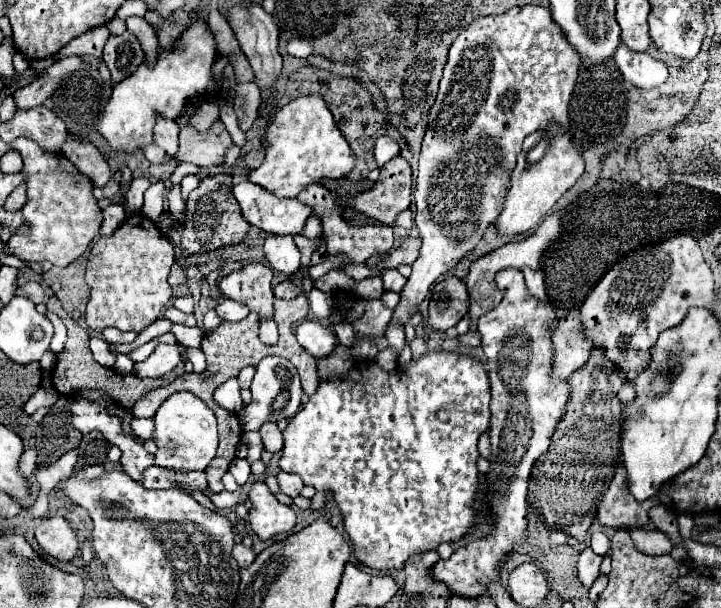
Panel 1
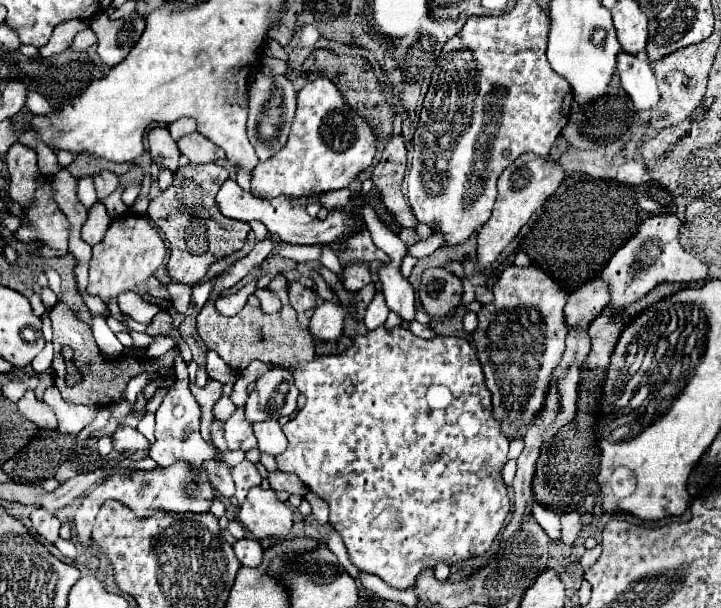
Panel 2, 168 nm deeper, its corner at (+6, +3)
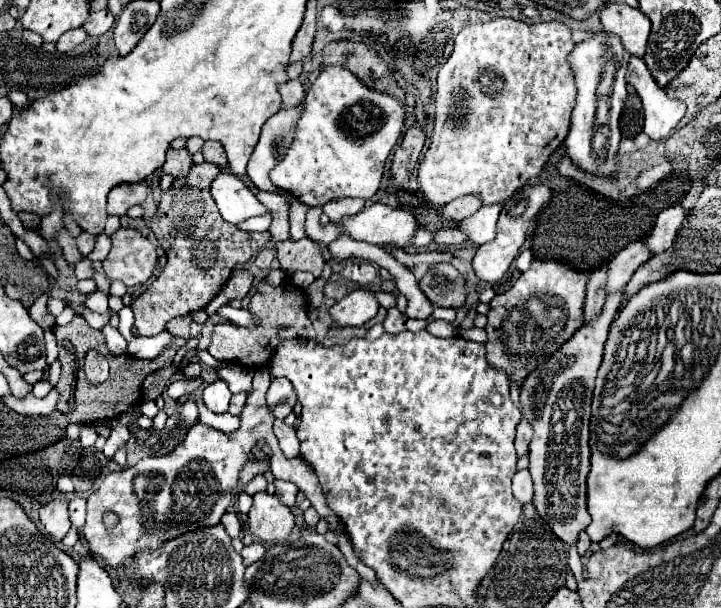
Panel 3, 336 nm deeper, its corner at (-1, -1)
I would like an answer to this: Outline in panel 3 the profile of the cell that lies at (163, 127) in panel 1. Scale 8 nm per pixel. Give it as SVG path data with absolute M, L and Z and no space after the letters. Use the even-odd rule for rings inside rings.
M170 148L166 154L166 162L164 162L162 170L174 178L184 178L188 174L188 170L192 168L192 164L194 164L192 154L186 148L182 148L182 150Z

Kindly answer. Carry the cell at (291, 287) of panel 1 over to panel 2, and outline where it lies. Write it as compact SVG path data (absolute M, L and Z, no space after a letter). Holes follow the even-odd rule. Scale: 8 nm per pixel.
M289 282L289 302L297 312L305 312L309 308L315 308L315 292L305 288L299 282Z

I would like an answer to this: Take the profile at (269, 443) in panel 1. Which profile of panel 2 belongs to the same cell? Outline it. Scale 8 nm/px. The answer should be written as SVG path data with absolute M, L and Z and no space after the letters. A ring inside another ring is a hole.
M277 420L257 422L257 426L253 426L253 430L255 430L261 452L265 452L269 456L279 456L281 452L285 452L287 438L281 432L281 426Z

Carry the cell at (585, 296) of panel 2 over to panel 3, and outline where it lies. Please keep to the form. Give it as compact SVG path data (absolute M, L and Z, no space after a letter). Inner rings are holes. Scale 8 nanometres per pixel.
M632 242L628 244L610 264L608 264L608 282L606 282L606 294L612 294L618 286L628 284L632 274L638 266L650 260L650 250L644 242Z

